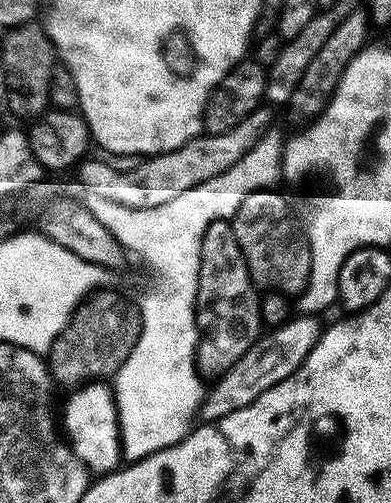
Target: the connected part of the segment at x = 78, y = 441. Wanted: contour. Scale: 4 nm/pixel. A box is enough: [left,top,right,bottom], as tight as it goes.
[63,384,122,472]

